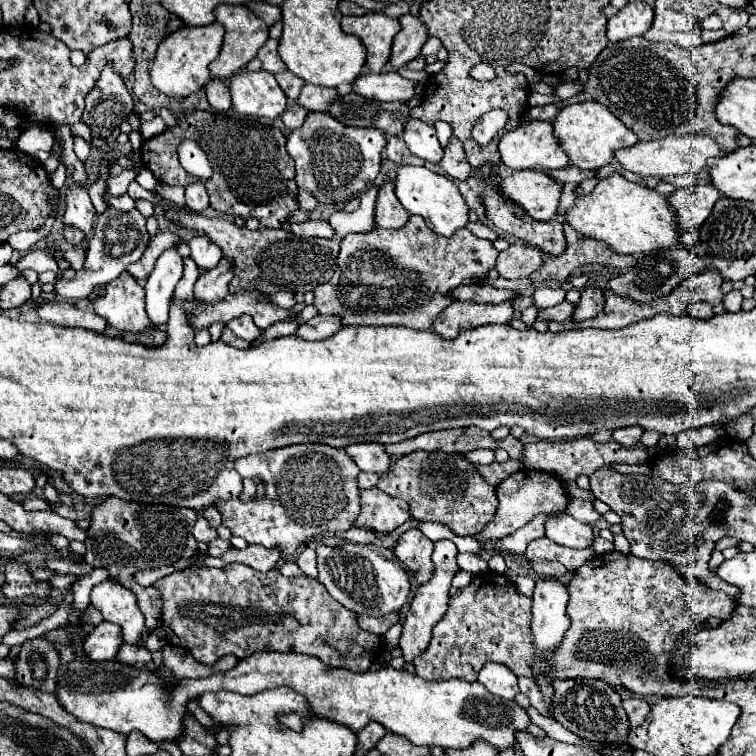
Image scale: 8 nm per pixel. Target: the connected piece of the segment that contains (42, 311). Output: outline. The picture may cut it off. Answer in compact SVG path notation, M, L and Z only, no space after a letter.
M63 299L37 305L37 313L43 321L55 323L61 327L85 327L97 333L103 333L107 329L107 321L103 317L99 317L93 311L83 311L79 307L73 307L69 301L63 301Z

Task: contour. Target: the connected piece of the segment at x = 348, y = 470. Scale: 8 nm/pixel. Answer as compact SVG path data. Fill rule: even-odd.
M307 443L307 445L289 445L265 453L253 453L249 457L241 457L235 461L235 471L241 477L259 477L265 485L265 495L243 503L239 499L229 501L217 501L217 511L223 515L223 525L247 543L257 543L267 549L279 549L283 559L293 559L295 551L303 543L311 543L313 539L319 539L319 535L327 531L347 531L353 527L353 521L357 519L357 513L361 511L361 491L357 485L359 469L349 459L349 455L343 449L335 449L323 443Z

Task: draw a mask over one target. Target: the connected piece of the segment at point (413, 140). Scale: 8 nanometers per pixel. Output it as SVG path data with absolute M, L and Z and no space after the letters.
M409 119L403 131L403 139L409 151L433 165L437 165L443 157L443 147L437 141L435 127L417 119Z

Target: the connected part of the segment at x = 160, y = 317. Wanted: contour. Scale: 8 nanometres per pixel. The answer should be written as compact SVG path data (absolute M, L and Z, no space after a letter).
M167 249L155 263L153 273L145 283L147 315L155 327L165 327L169 317L169 305L177 281L183 277L183 259L175 249Z

